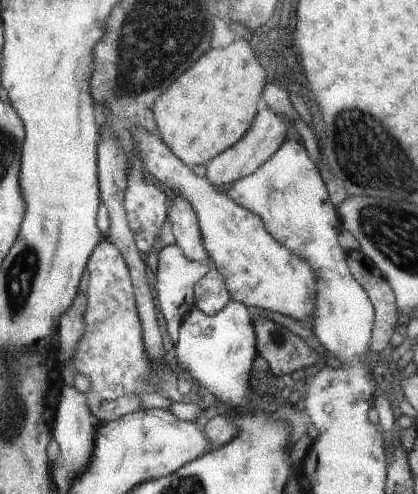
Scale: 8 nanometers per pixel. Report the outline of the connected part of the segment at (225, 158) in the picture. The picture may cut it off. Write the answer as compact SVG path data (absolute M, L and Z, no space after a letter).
M269 108L257 113L248 132L234 146L205 164L207 180L214 186L232 186L237 180L255 173L286 140L286 121L288 120Z

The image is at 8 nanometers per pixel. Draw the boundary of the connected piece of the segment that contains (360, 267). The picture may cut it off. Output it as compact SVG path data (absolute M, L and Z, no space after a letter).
M360 250L347 253L347 265L351 275L362 285L372 303L375 321L369 351L378 354L389 347L398 322L399 310L394 292L387 278L382 276L382 272Z

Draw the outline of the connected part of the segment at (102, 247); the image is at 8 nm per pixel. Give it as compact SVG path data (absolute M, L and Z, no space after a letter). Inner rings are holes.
M102 239L89 256L85 329L73 356L77 372L90 378L91 388L103 400L114 400L124 394L164 393L174 403L182 403L177 378L164 360L152 363L145 353L142 325L137 315L135 294L129 268L122 253L110 241Z

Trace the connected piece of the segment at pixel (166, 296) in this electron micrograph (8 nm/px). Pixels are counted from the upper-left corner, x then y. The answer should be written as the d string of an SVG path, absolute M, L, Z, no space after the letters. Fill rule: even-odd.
M176 244L160 248L156 252L156 256L158 256L159 262L155 283L156 298L158 298L158 306L160 306L160 312L162 312L164 322L166 322L168 336L176 344L182 319L186 316L187 312L190 312L195 307L194 285L203 276L206 276L208 268L206 265L188 260L182 254L182 249Z

